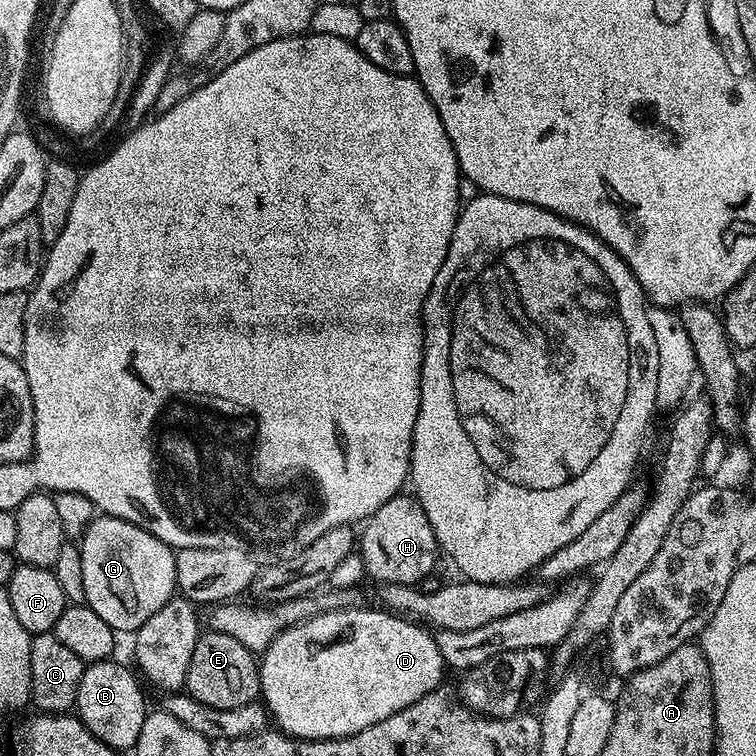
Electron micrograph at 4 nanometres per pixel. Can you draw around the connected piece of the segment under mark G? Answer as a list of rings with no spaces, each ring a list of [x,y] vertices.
[[[97,515],[92,525],[84,531],[78,540],[80,553],[82,554],[82,583],[86,586],[84,599],[89,608],[102,618],[117,633],[135,633],[150,618],[150,614],[158,614],[162,606],[166,606],[168,600],[173,599],[177,591],[176,571],[174,570],[174,549],[168,544],[163,544],[154,534],[134,526],[117,516]]]

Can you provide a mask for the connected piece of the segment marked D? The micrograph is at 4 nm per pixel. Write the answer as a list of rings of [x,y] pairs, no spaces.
[[[335,608],[333,612],[323,612],[317,616],[311,616],[300,624],[290,626],[284,632],[279,632],[270,642],[270,646],[262,653],[258,660],[258,671],[260,673],[260,696],[270,717],[277,729],[286,736],[294,736],[298,740],[341,740],[344,736],[352,736],[355,732],[366,730],[366,726],[374,726],[374,722],[382,722],[382,718],[390,718],[390,714],[398,714],[398,710],[406,710],[418,698],[430,694],[434,689],[441,687],[440,680],[446,673],[446,665],[442,654],[438,654],[436,637],[427,627],[413,622],[403,616],[397,616],[387,610],[376,608]]]

